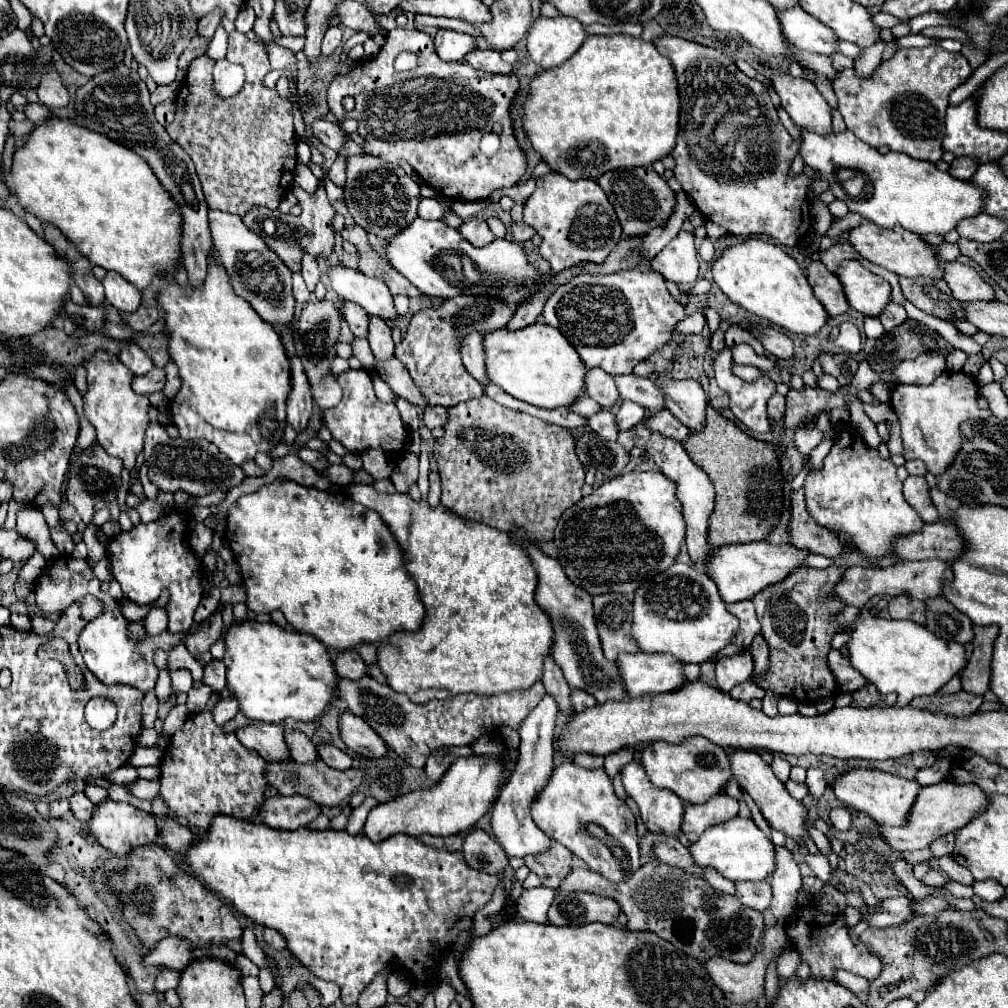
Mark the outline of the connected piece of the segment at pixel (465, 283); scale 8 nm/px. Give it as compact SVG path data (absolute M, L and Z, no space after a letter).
M420 217L390 239L388 261L428 297L452 299L456 295L490 295L514 307L528 301L538 287L554 275L552 271L542 273L538 263L528 259L522 243L514 243L512 239L494 239L494 243L486 247L474 247L458 229L446 225L442 219L424 221Z

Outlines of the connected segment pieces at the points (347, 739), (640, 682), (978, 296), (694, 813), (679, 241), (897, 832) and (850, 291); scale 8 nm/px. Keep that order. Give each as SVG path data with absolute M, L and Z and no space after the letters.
M344 713L340 717L340 735L344 743L362 757L384 757L388 753L388 745L378 737L378 733L358 715Z
M626 653L616 663L632 697L674 693L686 683L684 663L672 655Z
M958 261L946 263L946 275L944 281L950 285L954 297L958 301L994 301L996 293L994 289L980 279L980 275Z
M726 793L714 795L710 803L704 805L686 805L682 833L694 843L698 837L712 825L720 825L738 815L738 801Z
M680 231L652 261L650 267L666 281L678 285L694 283L698 277L698 257L694 247L694 235Z
M940 781L936 785L930 787L922 787L922 791L918 793L918 799L910 811L910 823L906 827L884 827L884 839L886 843L894 849L894 851L912 851L912 849L924 849L928 847L934 839L962 829L966 823L970 823L978 813L984 811L984 807L988 805L986 793L970 783L970 785L958 785L958 783L948 783L948 781Z
M844 261L838 277L842 279L850 307L862 315L878 317L890 303L890 283L864 269L858 261Z

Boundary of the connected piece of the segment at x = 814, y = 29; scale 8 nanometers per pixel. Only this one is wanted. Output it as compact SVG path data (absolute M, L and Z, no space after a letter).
M792 7L790 11L778 13L782 31L786 39L796 47L818 55L834 55L838 53L838 37L836 33L822 25L818 19L808 15L802 7Z

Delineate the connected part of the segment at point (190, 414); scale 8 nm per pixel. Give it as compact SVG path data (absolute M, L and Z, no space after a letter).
M210 257L206 283L202 287L180 287L168 283L158 295L160 307L166 313L166 331L170 335L170 357L180 369L182 389L170 403L174 425L182 439L206 439L212 441L234 463L242 465L246 459L254 459L256 453L268 453L282 441L286 427L286 397L292 391L290 357L270 323L262 323L258 313L238 299L226 279L222 265Z

